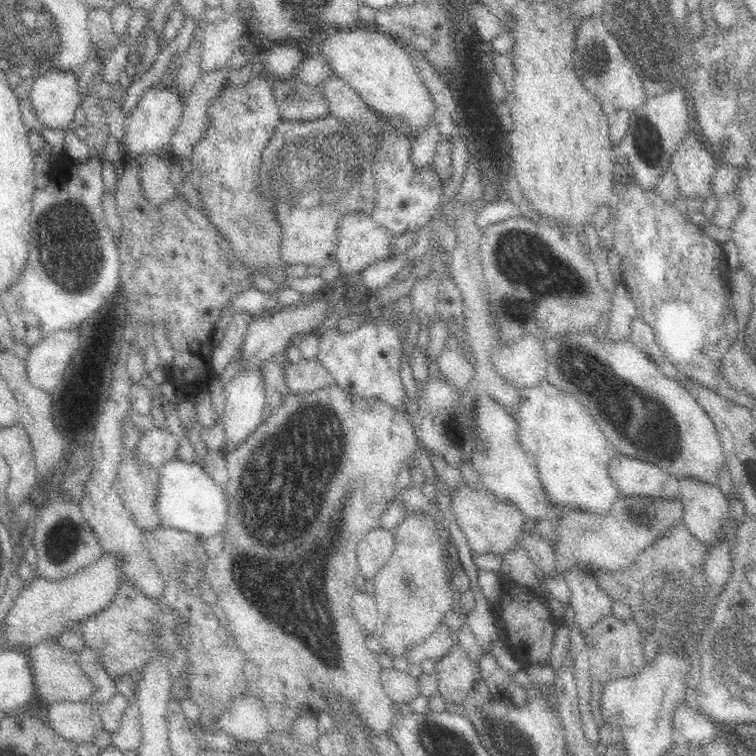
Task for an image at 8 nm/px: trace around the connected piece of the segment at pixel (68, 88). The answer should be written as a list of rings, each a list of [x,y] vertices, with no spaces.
[[[54,69],[35,78],[30,95],[30,101],[36,115],[44,127],[54,130],[71,130],[75,127],[74,112],[81,106],[79,73]]]

